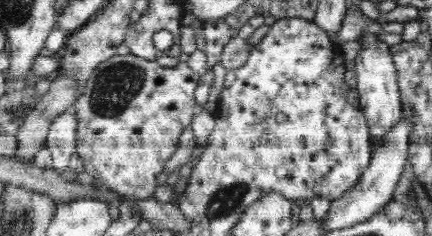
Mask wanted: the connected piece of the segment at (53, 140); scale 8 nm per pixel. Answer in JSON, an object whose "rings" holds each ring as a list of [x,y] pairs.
{"rings":[[[72,110],[53,119],[46,137],[46,147],[51,151],[52,167],[61,173],[68,168],[71,155],[76,153],[78,119]]]}

